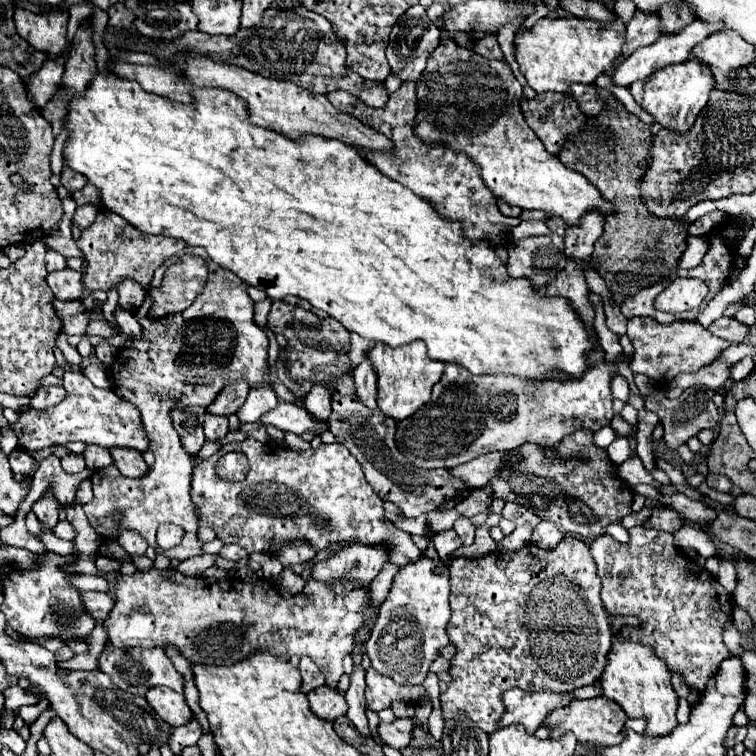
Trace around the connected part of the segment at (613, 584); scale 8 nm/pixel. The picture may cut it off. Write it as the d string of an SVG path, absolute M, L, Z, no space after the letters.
M633 527L629 543L601 535L589 547L603 581L605 609L617 617L631 615L641 621L639 627L621 631L625 639L649 645L667 663L669 673L679 673L691 691L703 695L707 681L717 677L721 661L731 657L723 643L723 629L733 621L731 593L675 545L673 533Z

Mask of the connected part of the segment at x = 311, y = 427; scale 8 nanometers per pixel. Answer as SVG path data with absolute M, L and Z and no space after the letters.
M279 401L279 405L269 411L269 415L263 415L259 419L259 423L271 423L281 431L291 431L297 435L303 435L307 431L311 433L323 433L329 429L329 421L321 421L317 417L313 417L309 411L305 411L305 407L295 405L295 403L287 403L287 401Z

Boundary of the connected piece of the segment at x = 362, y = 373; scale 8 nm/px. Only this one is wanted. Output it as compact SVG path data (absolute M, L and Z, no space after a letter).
M367 359L355 367L353 381L355 381L357 401L373 411L379 409L377 407L377 375L373 373L373 365Z

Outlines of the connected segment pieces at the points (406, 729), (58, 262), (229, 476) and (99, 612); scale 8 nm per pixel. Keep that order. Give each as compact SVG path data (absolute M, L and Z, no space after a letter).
M395 719L393 723L381 723L377 731L383 743L389 743L389 747L405 749L409 747L409 741L413 737L413 727L415 727L413 719Z
M53 249L47 251L47 259L45 261L47 261L47 269L49 271L55 271L55 269L63 269L65 267L65 257L61 253L53 251Z
M239 451L223 455L217 463L217 477L227 483L241 483L247 477L247 473L249 473L249 461Z
M93 591L85 593L85 607L89 607L91 615L99 623L103 623L107 619L109 611L113 609L113 605L115 605L115 601L107 593L93 593Z

